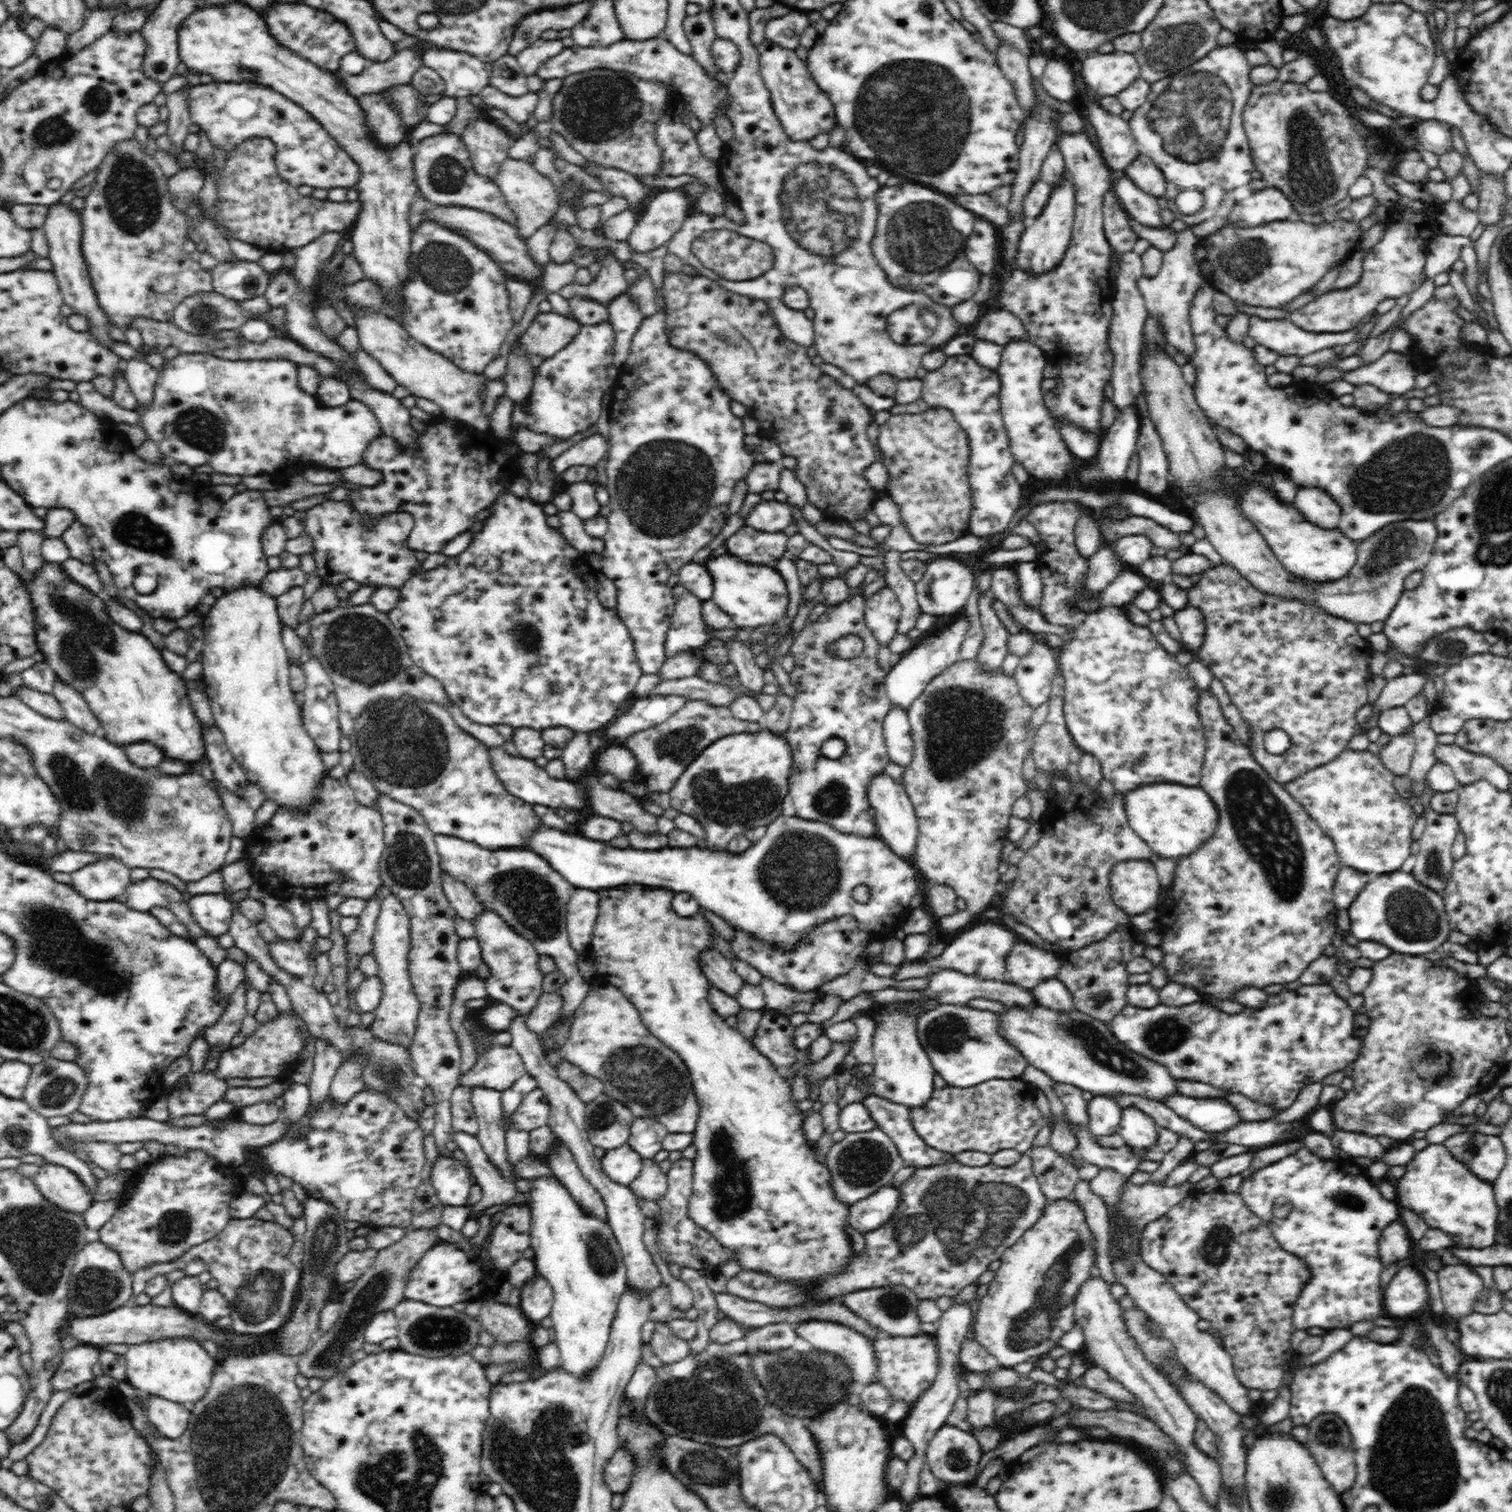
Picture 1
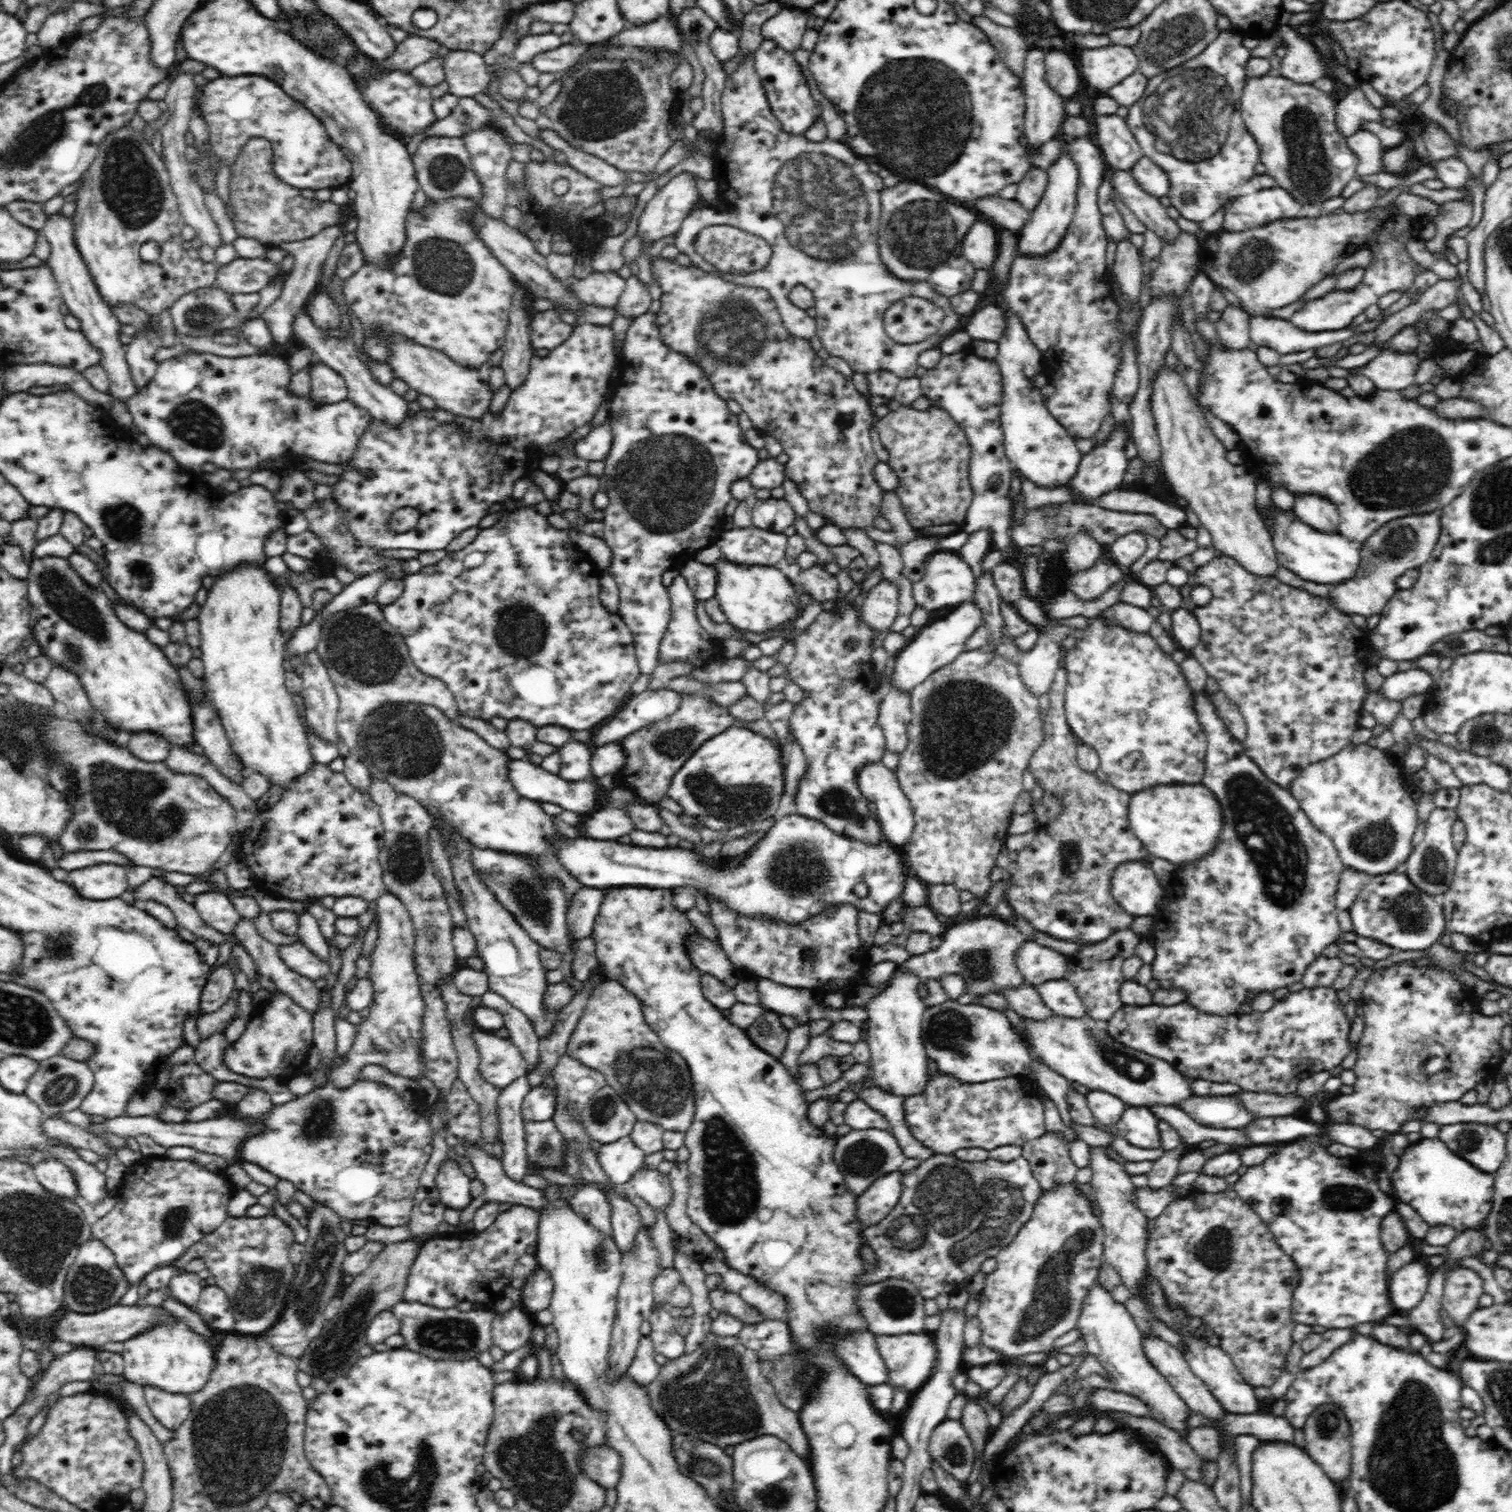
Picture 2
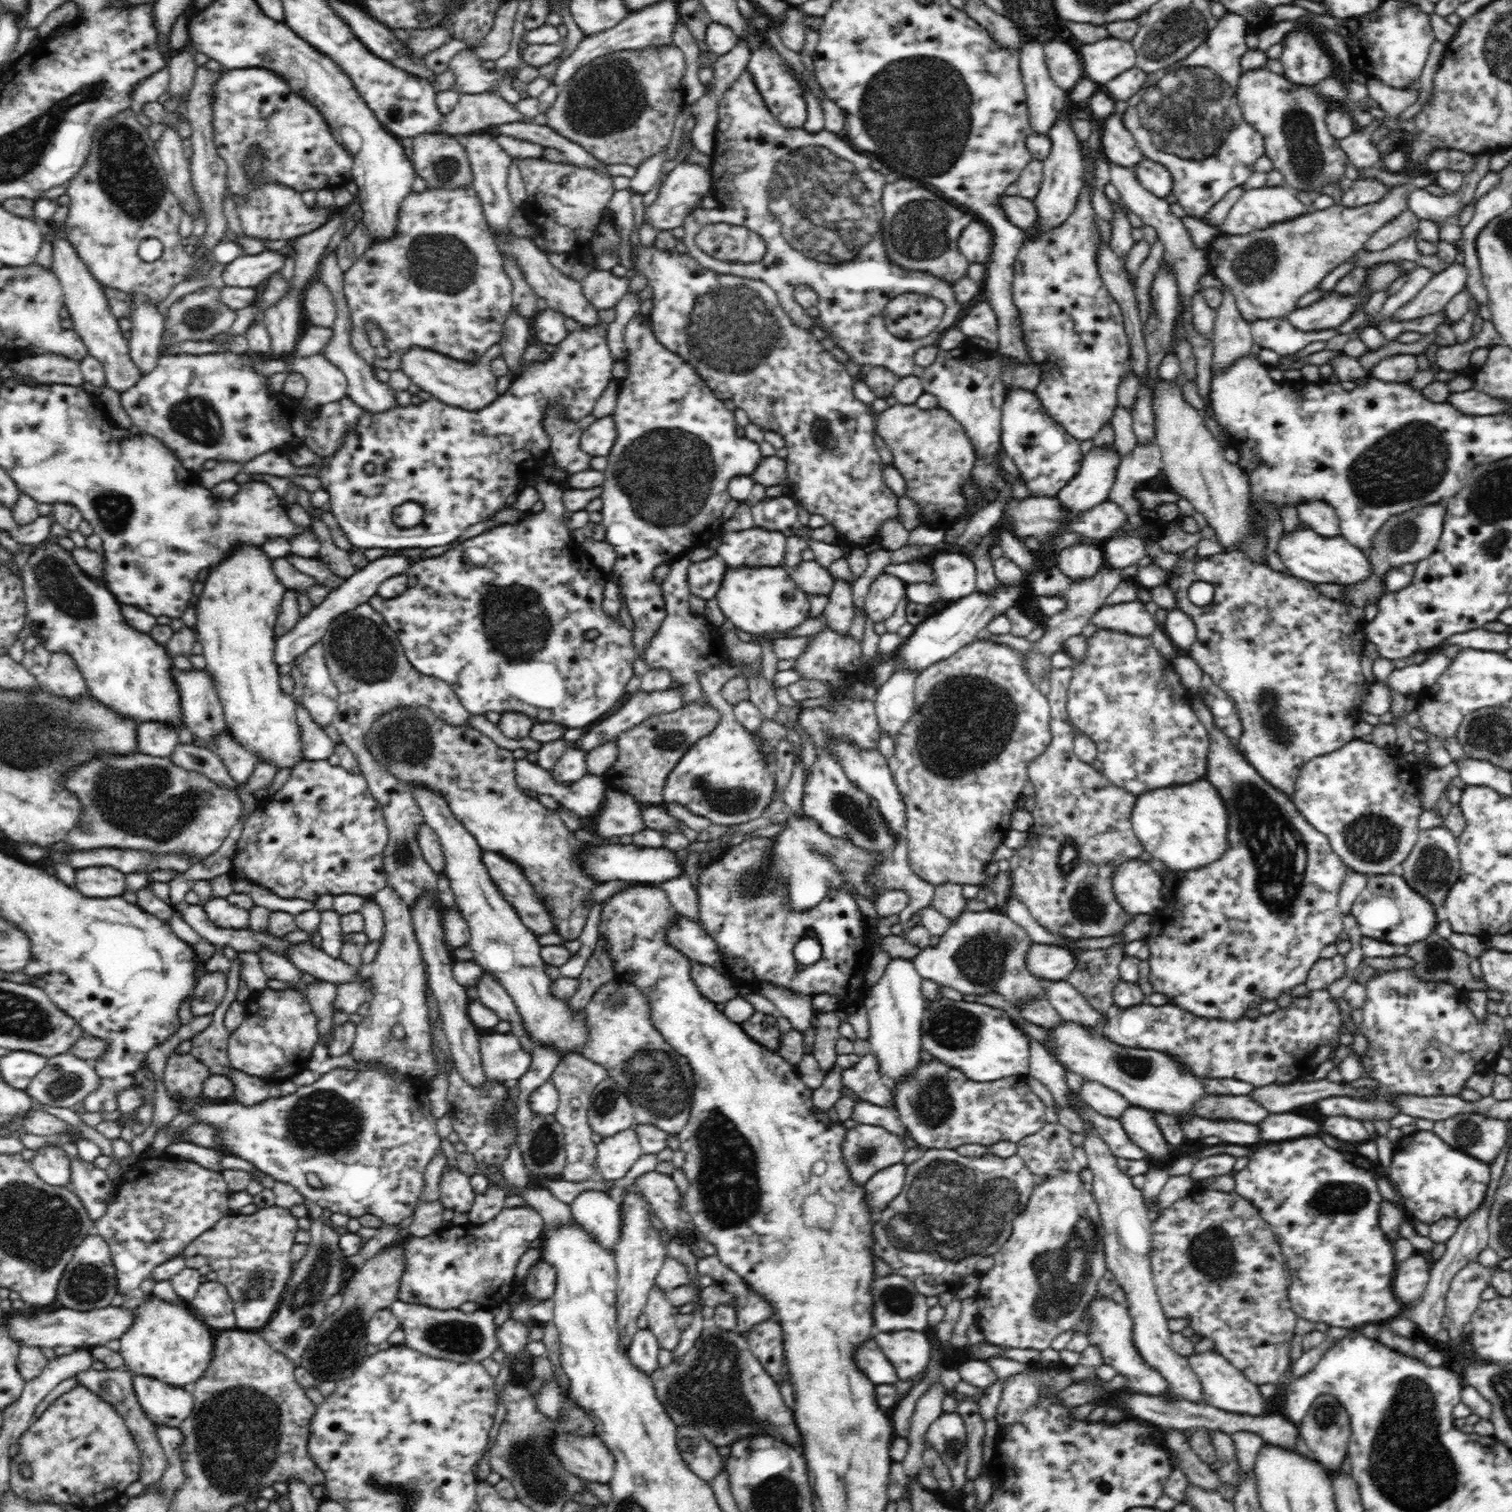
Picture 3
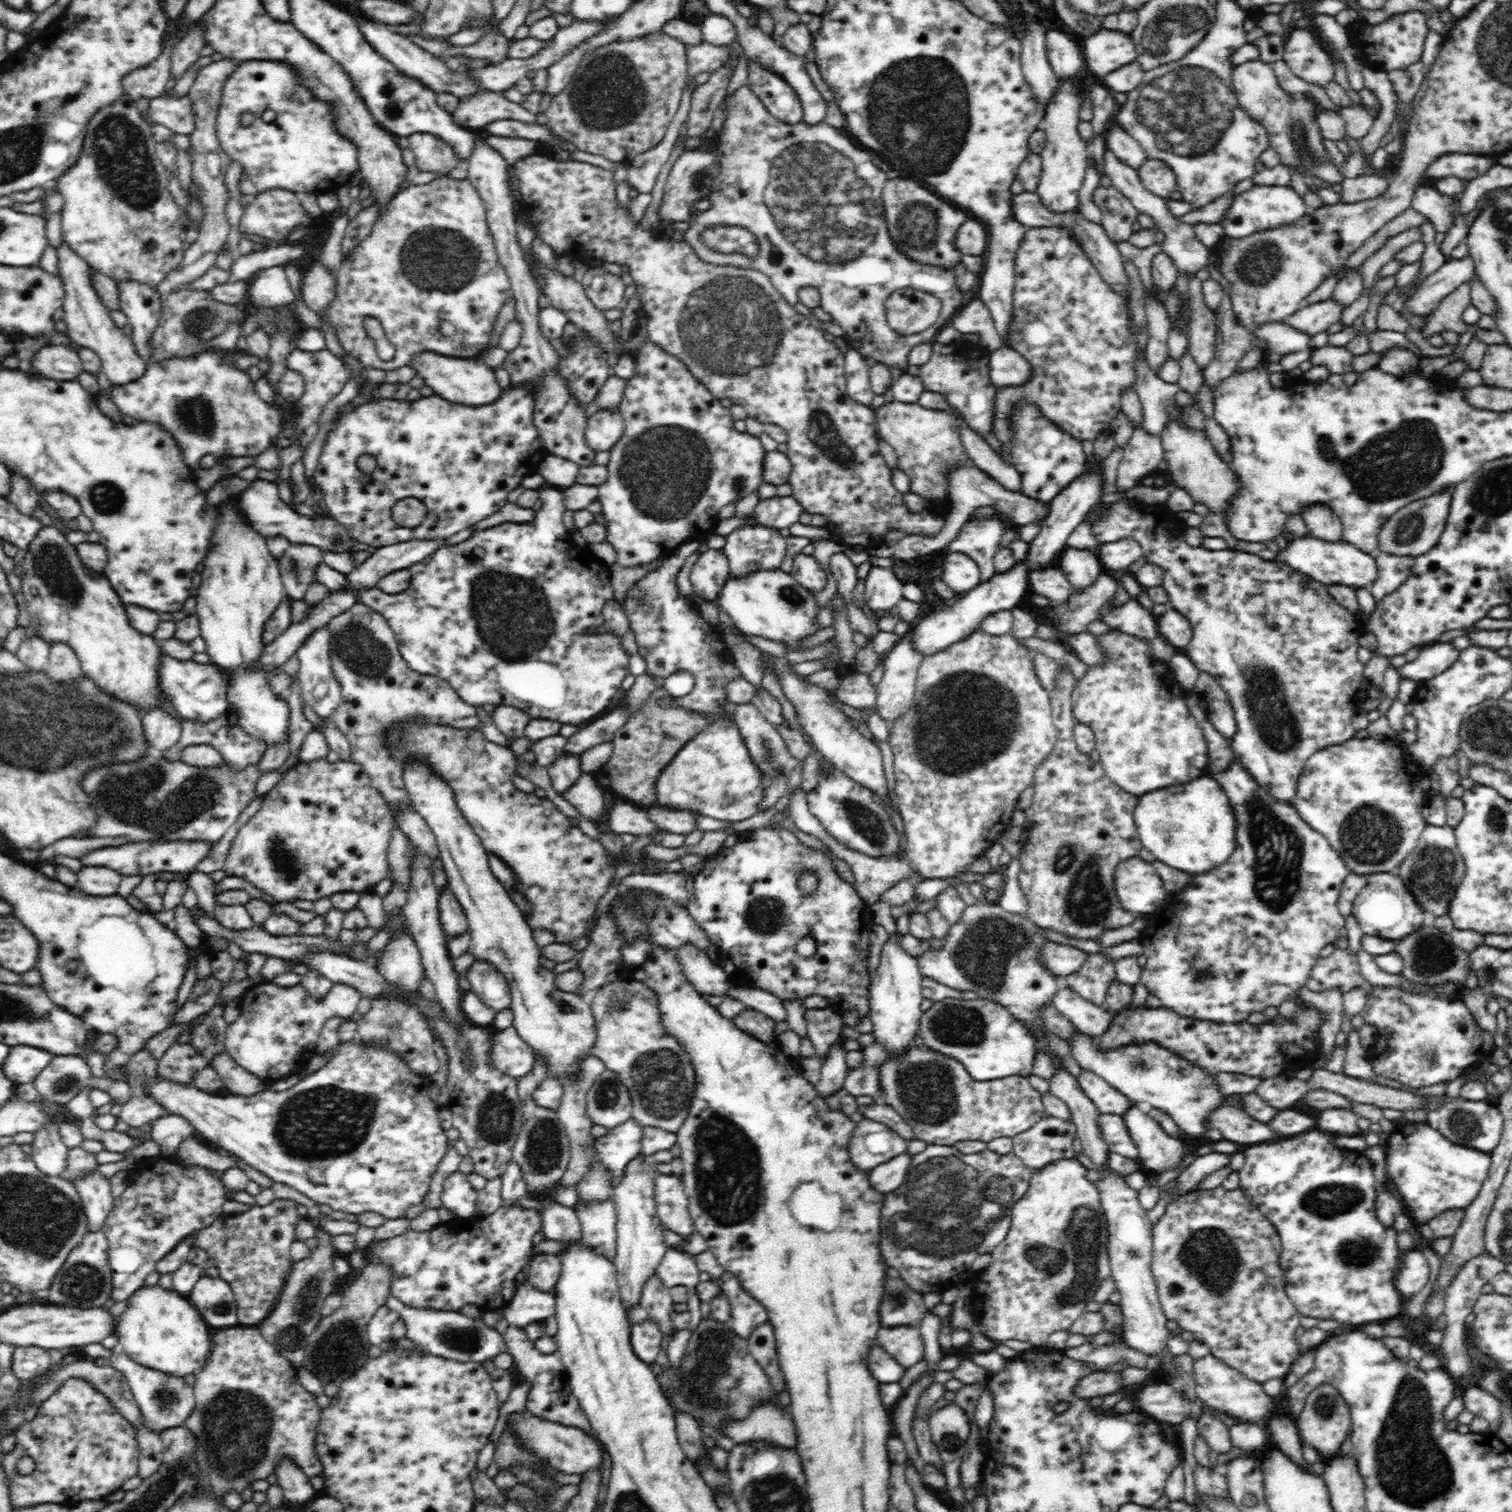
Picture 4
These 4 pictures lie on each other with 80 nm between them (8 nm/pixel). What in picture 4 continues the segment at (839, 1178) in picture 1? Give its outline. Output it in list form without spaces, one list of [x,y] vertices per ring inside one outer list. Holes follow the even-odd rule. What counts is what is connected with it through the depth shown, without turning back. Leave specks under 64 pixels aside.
[[[864,1118],[856,1123],[847,1149],[856,1169],[870,1174],[876,1165],[907,1152],[909,1141],[885,1124]]]

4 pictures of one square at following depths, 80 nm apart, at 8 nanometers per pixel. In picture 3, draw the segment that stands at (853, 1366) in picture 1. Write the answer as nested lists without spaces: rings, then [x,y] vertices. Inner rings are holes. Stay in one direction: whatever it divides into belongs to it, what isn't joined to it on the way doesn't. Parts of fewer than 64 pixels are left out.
[[[874,1339],[864,1342],[856,1350],[856,1363],[866,1378],[874,1384],[894,1384],[898,1382],[895,1366],[888,1360]]]

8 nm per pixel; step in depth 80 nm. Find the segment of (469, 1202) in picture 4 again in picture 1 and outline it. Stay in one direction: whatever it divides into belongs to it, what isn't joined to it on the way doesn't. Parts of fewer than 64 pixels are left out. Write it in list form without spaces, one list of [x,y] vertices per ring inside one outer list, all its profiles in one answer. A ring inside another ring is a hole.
[[[438,1156],[432,1166],[431,1182],[444,1206],[465,1206],[472,1180],[468,1165],[454,1157]]]

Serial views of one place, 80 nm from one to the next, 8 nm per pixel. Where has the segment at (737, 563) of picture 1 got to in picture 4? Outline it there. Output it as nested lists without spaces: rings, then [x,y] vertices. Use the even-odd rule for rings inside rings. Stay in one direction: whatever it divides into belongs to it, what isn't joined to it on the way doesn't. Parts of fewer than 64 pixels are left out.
[[[774,569],[756,572],[740,580],[730,574],[716,603],[744,635],[760,636],[794,646],[804,636],[819,631],[816,626],[818,606],[814,595],[812,590],[802,586],[790,573]]]

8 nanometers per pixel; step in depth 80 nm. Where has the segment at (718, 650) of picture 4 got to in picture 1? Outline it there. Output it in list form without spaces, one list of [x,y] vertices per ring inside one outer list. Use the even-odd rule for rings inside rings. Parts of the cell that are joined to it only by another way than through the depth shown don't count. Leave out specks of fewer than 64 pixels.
[[[681,583],[672,588],[675,600],[670,628],[666,634],[664,651],[666,658],[678,653],[700,649],[710,641],[701,617],[702,601]]]

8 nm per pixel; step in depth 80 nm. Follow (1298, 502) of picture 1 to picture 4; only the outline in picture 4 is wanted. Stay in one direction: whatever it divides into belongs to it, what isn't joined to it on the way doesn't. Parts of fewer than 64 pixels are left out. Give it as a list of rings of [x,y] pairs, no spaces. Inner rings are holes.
[[[1310,505],[1299,514],[1307,524],[1310,535],[1326,540],[1340,541],[1343,536],[1341,520],[1326,505]]]

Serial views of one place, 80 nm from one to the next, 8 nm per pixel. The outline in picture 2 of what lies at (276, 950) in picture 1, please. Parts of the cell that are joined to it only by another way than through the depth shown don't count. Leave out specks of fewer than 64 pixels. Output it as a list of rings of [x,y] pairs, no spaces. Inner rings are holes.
[[[301,940],[288,945],[278,946],[280,958],[290,966],[294,972],[312,980],[325,978],[330,975],[328,959],[313,953],[309,947],[304,946]]]

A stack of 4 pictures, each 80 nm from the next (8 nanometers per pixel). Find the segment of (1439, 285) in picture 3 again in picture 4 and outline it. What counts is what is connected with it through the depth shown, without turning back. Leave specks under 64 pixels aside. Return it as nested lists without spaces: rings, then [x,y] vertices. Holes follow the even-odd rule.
[[[1470,256],[1462,260],[1446,261],[1422,282],[1411,298],[1405,301],[1406,310],[1416,316],[1429,316],[1447,295],[1453,294],[1475,276],[1475,263]]]

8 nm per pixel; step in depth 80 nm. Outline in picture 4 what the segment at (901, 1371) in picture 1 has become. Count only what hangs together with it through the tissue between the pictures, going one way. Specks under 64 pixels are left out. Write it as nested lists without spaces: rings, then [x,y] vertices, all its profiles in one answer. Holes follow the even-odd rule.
[[[881,1326],[876,1344],[895,1357],[902,1368],[912,1368],[925,1356],[920,1329],[914,1326]]]

